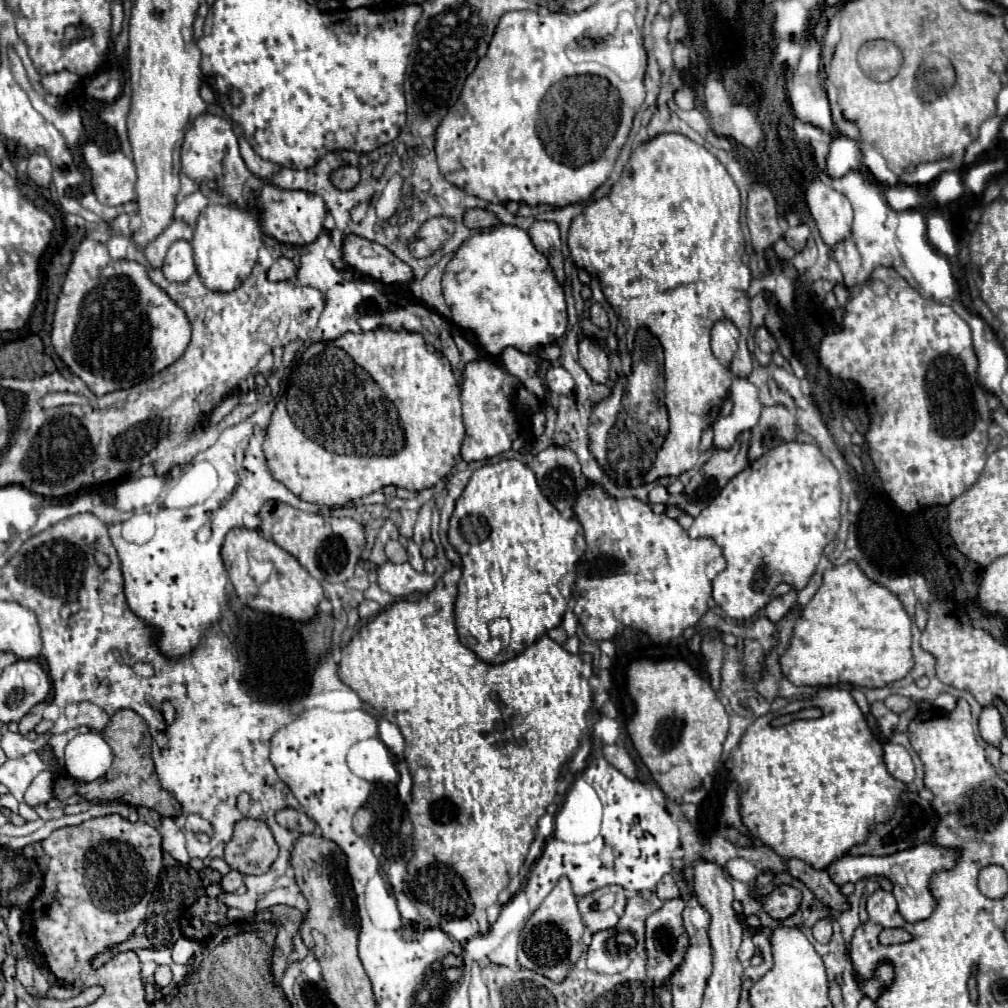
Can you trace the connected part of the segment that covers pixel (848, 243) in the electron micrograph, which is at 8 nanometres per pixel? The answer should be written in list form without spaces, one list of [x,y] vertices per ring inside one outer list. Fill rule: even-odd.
[[[846,237],[840,243],[836,243],[832,247],[832,257],[838,261],[838,265],[842,269],[844,285],[848,285],[848,287],[856,285],[856,277],[858,277],[862,263],[860,263],[860,253],[858,253],[852,237]]]

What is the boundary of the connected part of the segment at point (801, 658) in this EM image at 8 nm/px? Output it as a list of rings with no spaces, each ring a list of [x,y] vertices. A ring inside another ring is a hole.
[[[848,561],[840,567],[824,571],[824,583],[802,609],[800,619],[794,625],[794,637],[790,647],[780,659],[782,673],[794,685],[840,685],[850,683],[854,687],[886,687],[904,679],[914,669],[912,659],[912,619],[906,613],[896,593],[868,579],[856,561]]]

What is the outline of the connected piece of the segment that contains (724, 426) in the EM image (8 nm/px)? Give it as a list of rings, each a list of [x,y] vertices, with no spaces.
[[[734,379],[730,387],[732,413],[718,417],[712,425],[714,429],[714,449],[730,449],[738,435],[752,429],[758,422],[762,403],[758,399],[758,389],[748,379]]]

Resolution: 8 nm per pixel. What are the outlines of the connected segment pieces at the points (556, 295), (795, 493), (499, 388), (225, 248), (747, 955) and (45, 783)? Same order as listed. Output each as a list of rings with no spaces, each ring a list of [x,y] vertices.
[[[500,225],[468,237],[446,265],[442,289],[454,323],[464,329],[472,329],[488,355],[496,357],[504,347],[516,347],[522,353],[532,353],[534,347],[550,345],[566,333],[568,317],[564,289],[558,285],[548,259],[534,249],[528,233],[514,225]]]
[[[782,443],[732,477],[688,529],[692,539],[714,539],[724,553],[726,569],[712,581],[712,597],[716,605],[720,605],[728,617],[746,621],[768,603],[768,597],[778,583],[788,583],[796,591],[804,589],[820,561],[822,549],[836,537],[840,527],[840,495],[840,475],[836,467],[812,443]]]
[[[490,359],[470,361],[462,373],[462,411],[464,411],[464,427],[466,439],[462,445],[464,461],[484,461],[494,455],[500,455],[512,447],[512,441],[518,437],[518,421],[512,413],[512,401],[518,389],[518,379],[512,377],[506,369],[496,365]]]
[[[210,203],[196,221],[196,231],[192,239],[196,271],[204,285],[212,291],[232,291],[236,289],[252,271],[258,249],[262,247],[262,225],[260,215],[254,209]]]
[[[744,935],[742,945],[740,945],[740,949],[738,949],[738,959],[744,963],[744,961],[750,961],[754,955],[756,955],[756,945],[752,943],[750,935]]]
[[[42,771],[42,773],[38,773],[36,779],[30,783],[30,787],[26,789],[24,801],[26,801],[30,807],[48,803],[48,801],[52,799],[52,779],[54,779],[54,773],[52,773],[52,771]]]

